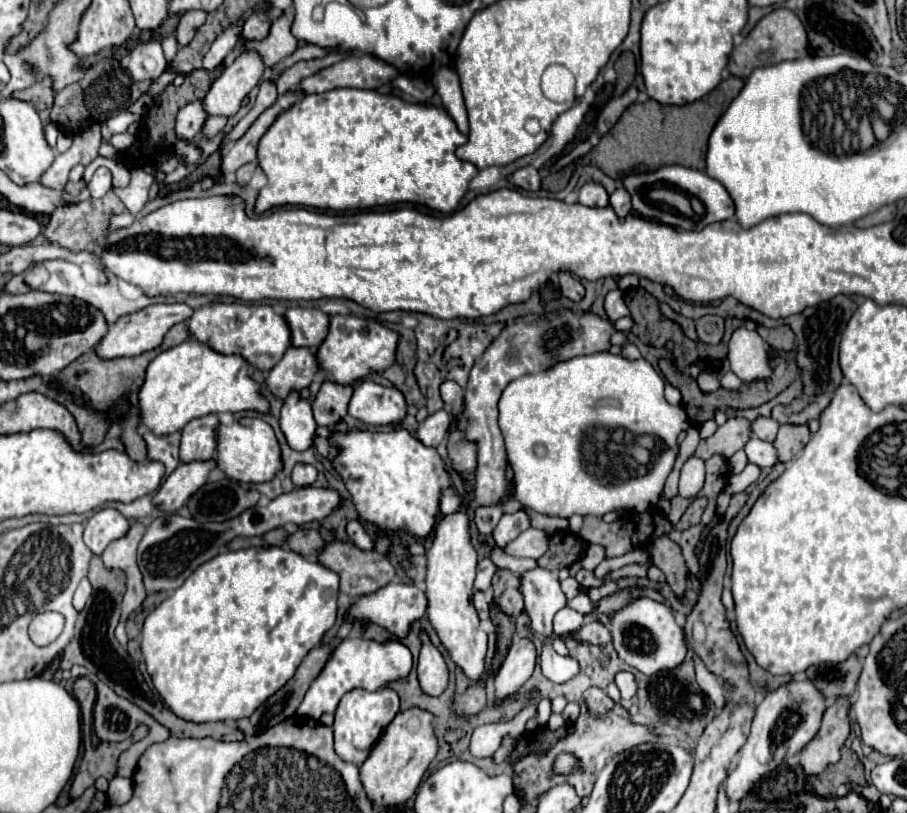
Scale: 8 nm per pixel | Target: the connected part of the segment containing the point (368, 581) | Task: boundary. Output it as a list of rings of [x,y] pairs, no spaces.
[[[332,539],[326,545],[328,547],[324,547],[318,553],[316,561],[340,575],[340,591],[346,593],[346,595],[350,595],[350,597],[374,593],[376,589],[380,589],[386,583],[390,583],[390,579],[396,575],[394,565],[386,557],[382,557],[382,555],[374,553],[374,551],[360,551],[350,541],[340,541],[340,539]]]

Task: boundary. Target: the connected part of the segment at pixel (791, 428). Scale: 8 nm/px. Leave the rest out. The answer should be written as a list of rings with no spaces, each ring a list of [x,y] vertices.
[[[780,425],[778,437],[774,441],[780,461],[782,463],[792,461],[800,453],[800,449],[804,449],[808,439],[810,439],[808,425]]]

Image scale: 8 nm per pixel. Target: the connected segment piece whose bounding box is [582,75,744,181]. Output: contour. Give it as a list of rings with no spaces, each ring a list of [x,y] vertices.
[[[732,75],[724,79],[718,85],[718,89],[714,89],[700,101],[684,107],[662,105],[654,99],[648,99],[646,103],[636,101],[622,113],[618,123],[600,139],[600,143],[582,157],[582,161],[596,165],[614,181],[620,181],[622,177],[636,171],[640,173],[656,171],[662,165],[684,165],[684,167],[704,171],[708,137],[722,115],[722,103],[726,109],[732,103],[732,99],[740,93],[742,87],[744,87],[744,79]]]

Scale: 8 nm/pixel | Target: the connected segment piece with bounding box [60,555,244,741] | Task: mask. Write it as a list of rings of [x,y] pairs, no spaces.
[[[94,555],[92,563],[90,563],[88,579],[92,583],[92,597],[88,599],[84,611],[78,617],[76,637],[64,649],[64,659],[60,661],[60,667],[62,669],[70,669],[76,663],[84,665],[92,673],[96,673],[98,679],[102,679],[120,697],[124,697],[124,699],[136,703],[138,707],[142,707],[158,723],[168,727],[170,733],[176,735],[176,737],[212,737],[212,739],[220,739],[220,741],[242,741],[244,735],[242,735],[242,731],[238,731],[238,727],[234,723],[190,723],[190,721],[184,721],[178,715],[174,715],[162,703],[162,699],[156,693],[150,691],[150,687],[142,679],[142,673],[138,671],[136,663],[130,659],[128,651],[114,637],[114,629],[116,629],[118,619],[120,619],[122,597],[124,597],[124,591],[126,591],[126,575],[124,575],[124,571],[106,569],[102,559],[98,555]]]

